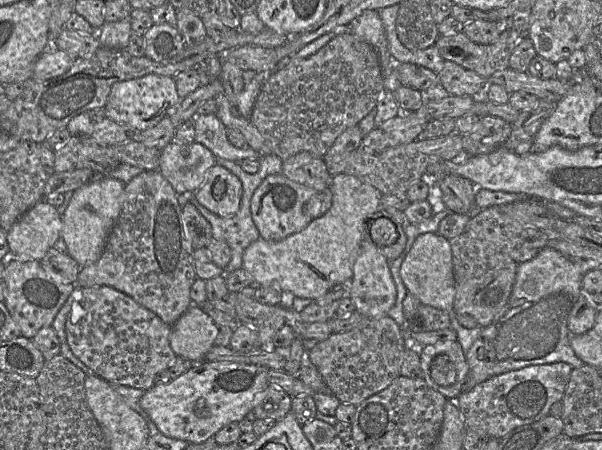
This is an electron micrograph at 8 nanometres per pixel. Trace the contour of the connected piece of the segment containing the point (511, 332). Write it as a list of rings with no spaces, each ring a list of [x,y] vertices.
[[[545,246],[531,260],[519,263],[515,282],[506,306],[494,321],[481,328],[479,338],[473,343],[466,355],[468,374],[463,390],[470,390],[475,385],[500,374],[519,370],[531,365],[544,365],[565,362],[573,368],[580,368],[585,363],[574,353],[568,330],[568,316],[582,293],[584,272],[557,250]]]

